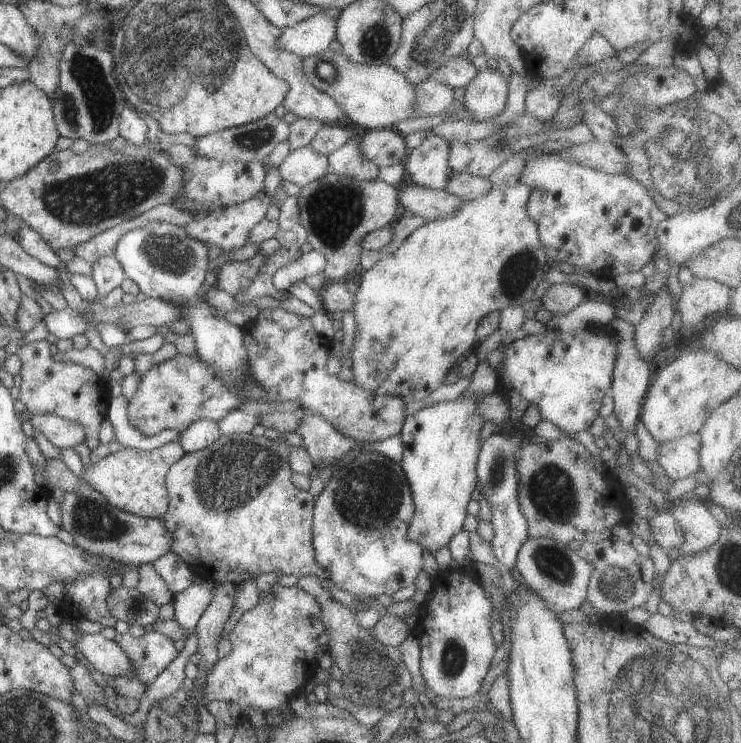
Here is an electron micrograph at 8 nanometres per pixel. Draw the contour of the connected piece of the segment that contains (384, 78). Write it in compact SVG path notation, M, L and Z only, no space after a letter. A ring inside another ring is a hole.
M324 51L302 59L303 70L312 86L333 98L352 123L366 130L394 128L400 120L412 118L416 104L416 85L410 84L402 72L388 66L354 64L341 52Z

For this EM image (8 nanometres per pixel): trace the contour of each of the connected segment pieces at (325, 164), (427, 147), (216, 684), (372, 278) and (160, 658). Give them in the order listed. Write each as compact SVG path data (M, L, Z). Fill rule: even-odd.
M310 144L296 148L279 166L283 180L294 182L299 187L322 178L329 170L329 160L326 154L318 154Z
M436 134L426 137L420 146L408 151L404 160L405 179L419 186L438 190L446 188L446 183L454 173L448 164L450 142Z
M274 584L268 591L258 595L258 604L244 612L229 634L231 651L224 660L219 660L206 676L204 688L202 688L201 705L207 705L210 701L234 702L242 708L243 714L247 714L250 708L258 708L263 714L270 714L272 710L282 710L289 703L290 696L296 694L296 689L304 684L308 658L316 658L318 648L318 636L325 631L325 624L321 618L321 606L318 600L310 596L298 586L286 587Z
M531 181L524 184L518 182L514 186L493 183L490 192L482 194L477 199L464 201L460 210L456 210L448 218L426 221L406 238L400 248L397 248L392 254L381 256L374 266L364 272L361 277L362 282L360 282L359 289L355 293L356 304L352 308L352 314L356 319L356 340L354 340L354 348L350 352L354 375L352 384L381 395L399 396L406 403L425 400L436 388L442 386L446 376L454 366L457 366L472 351L478 339L475 330L483 316L494 311L510 308L510 306L523 306L526 302L532 300L531 298L534 296L538 284L542 282L542 279L551 269L551 261L539 239L538 225L526 212L528 198L530 198L532 190L534 190L534 187Z
M156 630L148 631L140 637L118 633L114 640L130 658L136 679L147 685L152 684L178 654L174 639Z

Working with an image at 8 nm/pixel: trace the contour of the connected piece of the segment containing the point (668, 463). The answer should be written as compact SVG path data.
M699 433L657 444L658 464L673 481L695 474L701 470L701 444L702 438Z

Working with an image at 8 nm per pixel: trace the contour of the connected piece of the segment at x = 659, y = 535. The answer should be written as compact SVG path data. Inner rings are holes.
M669 510L659 511L654 518L649 521L652 534L652 542L668 551L677 549L684 544L684 534L682 527Z

